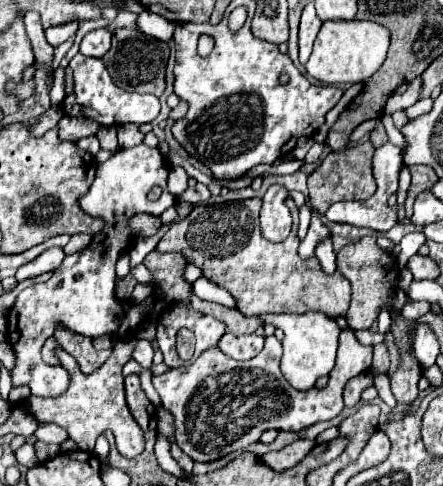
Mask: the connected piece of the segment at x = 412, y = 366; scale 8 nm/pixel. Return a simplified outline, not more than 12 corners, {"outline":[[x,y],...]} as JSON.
{"outline":[[404,353],[400,369],[390,377],[398,405],[416,399],[420,365]]}

